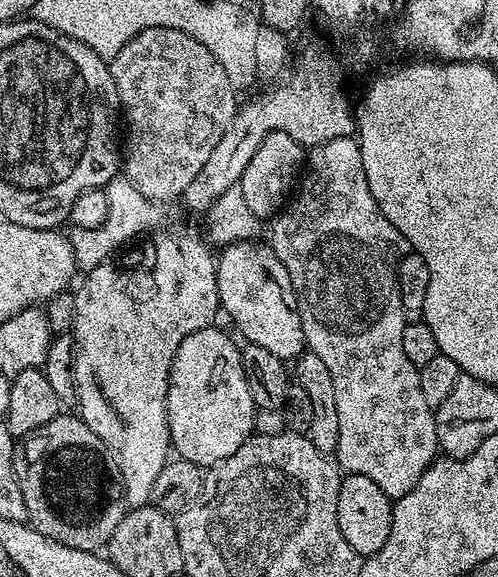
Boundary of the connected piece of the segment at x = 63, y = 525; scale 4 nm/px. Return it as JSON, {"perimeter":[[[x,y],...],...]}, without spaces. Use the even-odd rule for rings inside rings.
{"perimeter":[[[61,412],[54,420],[50,420],[50,424],[42,424],[42,428],[38,428],[35,432],[29,434],[27,438],[23,439],[22,449],[19,451],[16,460],[16,478],[20,481],[22,500],[26,504],[28,522],[32,529],[58,544],[66,544],[66,548],[78,548],[79,550],[91,550],[93,552],[99,551],[101,548],[107,547],[110,536],[114,536],[114,528],[118,528],[118,524],[122,524],[126,513],[126,499],[124,497],[124,481],[120,475],[118,464],[108,445],[98,436],[94,436],[94,432],[90,432],[87,424],[75,413]]]}

